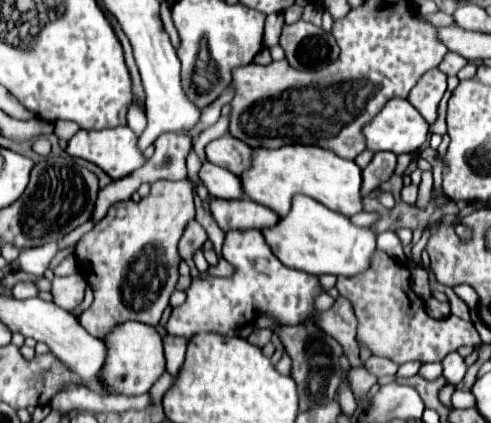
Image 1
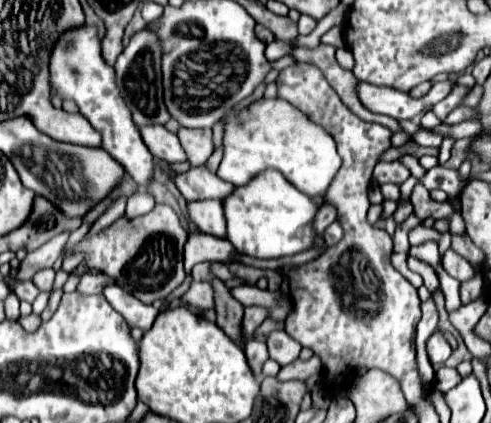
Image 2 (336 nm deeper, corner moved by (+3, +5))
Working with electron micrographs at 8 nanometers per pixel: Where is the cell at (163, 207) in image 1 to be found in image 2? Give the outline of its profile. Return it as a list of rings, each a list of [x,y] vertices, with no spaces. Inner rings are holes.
[[[157,204],[149,214],[139,218],[119,218],[107,230],[81,240],[69,254],[85,252],[85,264],[101,270],[103,274],[117,280],[129,294],[137,300],[151,304],[153,300],[165,300],[183,280],[183,244],[187,242],[187,232],[183,230],[179,216],[167,204]],[[133,268],[133,286],[131,286]]]

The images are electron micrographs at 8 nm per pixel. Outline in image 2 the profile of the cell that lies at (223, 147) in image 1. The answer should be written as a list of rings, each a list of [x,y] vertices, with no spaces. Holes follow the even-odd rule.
[[[179,128],[177,132],[179,142],[183,144],[183,150],[187,154],[187,162],[191,166],[201,166],[207,162],[207,158],[213,154],[213,138],[211,130],[191,130],[191,128]]]

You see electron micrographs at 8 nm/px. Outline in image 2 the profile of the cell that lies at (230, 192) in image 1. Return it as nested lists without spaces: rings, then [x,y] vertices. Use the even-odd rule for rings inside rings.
[[[139,126],[141,138],[149,152],[165,162],[185,162],[187,156],[179,144],[177,134],[169,132],[165,126]]]

